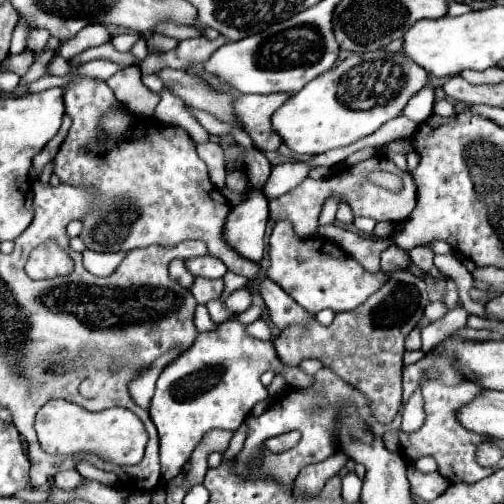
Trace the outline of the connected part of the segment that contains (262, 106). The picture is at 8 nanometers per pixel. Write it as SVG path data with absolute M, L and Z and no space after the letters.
M239 95L235 99L235 115L259 151L279 149L281 135L273 131L271 115L285 103L285 99L289 99L289 95Z

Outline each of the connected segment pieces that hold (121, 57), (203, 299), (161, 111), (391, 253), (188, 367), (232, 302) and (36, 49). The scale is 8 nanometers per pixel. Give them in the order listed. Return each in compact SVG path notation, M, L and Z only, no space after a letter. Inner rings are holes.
M107 41L107 43L99 45L99 47L93 47L93 49L83 51L81 55L73 57L71 61L87 63L87 61L91 61L91 59L111 59L111 61L125 63L125 65L133 65L133 63L137 63L137 61L135 61L135 57L131 57L129 53L121 53L121 51L117 51L117 49L113 47L113 43L111 43L111 41Z
M197 277L193 287L191 287L193 297L197 299L199 305L207 305L213 299L219 299L223 293L223 279L203 279Z
M165 87L161 91L161 101L157 105L157 111L155 111L155 119L163 125L177 125L177 127L183 127L193 141L201 143L201 141L207 141L209 139L209 133L207 129L203 129L199 125L199 121L191 115L191 111L187 109L185 101L177 95L173 95L173 91L169 87Z
M395 243L389 245L383 253L381 253L381 269L387 273L399 271L399 269L409 269L409 253L405 249L399 249Z
M237 319L219 325L211 333L199 333L193 347L163 369L149 413L159 431L161 475L165 481L181 471L209 429L239 429L255 403L269 397L267 388L259 381L265 371L279 373L295 389L311 389L315 383L299 367L285 367L277 359L273 343L247 335L247 325Z
M243 287L243 289L235 291L235 293L225 301L225 305L227 305L233 313L243 313L243 311L247 311L247 309L251 307L251 301L253 301L251 289L249 289L249 287Z
M35 29L31 35L29 35L29 43L27 43L27 49L29 51L33 51L33 53L41 53L43 51L43 47L47 45L47 41L49 41L49 31L45 31L45 29Z

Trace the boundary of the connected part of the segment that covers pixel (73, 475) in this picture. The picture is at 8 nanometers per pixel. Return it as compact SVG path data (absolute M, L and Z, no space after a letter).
M63 471L55 477L55 485L59 489L73 489L73 487L79 487L81 483L83 483L83 477L77 471Z

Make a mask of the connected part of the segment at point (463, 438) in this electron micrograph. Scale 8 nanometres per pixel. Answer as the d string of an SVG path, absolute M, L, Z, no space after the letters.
M427 353L421 361L417 361L417 363L413 363L413 365L407 365L407 367L403 369L403 403L407 403L407 399L409 399L411 393L417 389L417 385L421 385L421 375L423 375L423 371L431 369L431 365L439 365L441 377L439 377L437 381L425 381L425 383L421 385L421 393L423 393L423 399L425 399L425 413L427 413L427 419L425 419L425 425L423 425L419 431L415 431L415 433L403 433L403 431L401 431L401 435L399 435L399 437L401 437L401 449L405 451L405 457L407 457L409 461L417 461L417 459L421 459L421 457L425 457L425 455L433 457L433 459L437 461L437 465L439 465L439 473L441 473L447 481L451 481L451 483L455 483L455 481L461 481L461 483L477 483L479 479L491 475L491 473L495 471L495 467L493 467L493 469L485 469L485 467L477 465L477 461L475 461L475 451L477 451L477 445L479 445L485 437L483 437L483 435L477 435L475 431L465 429L465 427L459 423L459 419L457 419L457 411L459 411L465 403L471 403L471 401L475 399L475 395L479 395L479 393L483 391L483 387L477 387L477 383L473 383L473 381L469 381L469 379L461 379L461 375L457 375L457 371L453 371L453 363L449 363L449 359L453 359L453 355L429 355L429 353Z

